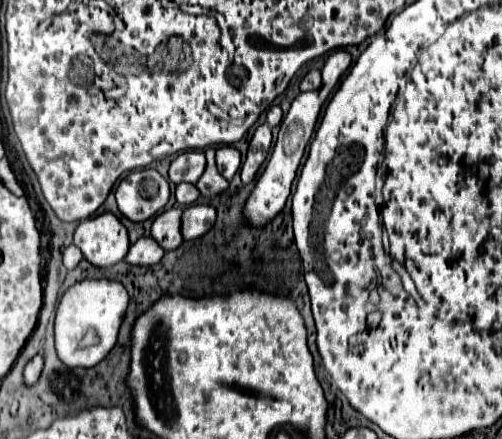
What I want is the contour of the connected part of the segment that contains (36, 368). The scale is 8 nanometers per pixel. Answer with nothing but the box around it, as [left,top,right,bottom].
[24,354,42,386]

